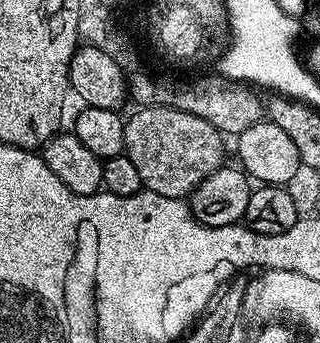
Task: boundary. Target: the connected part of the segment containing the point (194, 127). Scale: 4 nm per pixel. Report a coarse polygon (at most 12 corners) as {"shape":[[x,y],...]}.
{"shape":[[136,108],[123,147],[144,189],[183,199],[224,164],[198,112]]}

